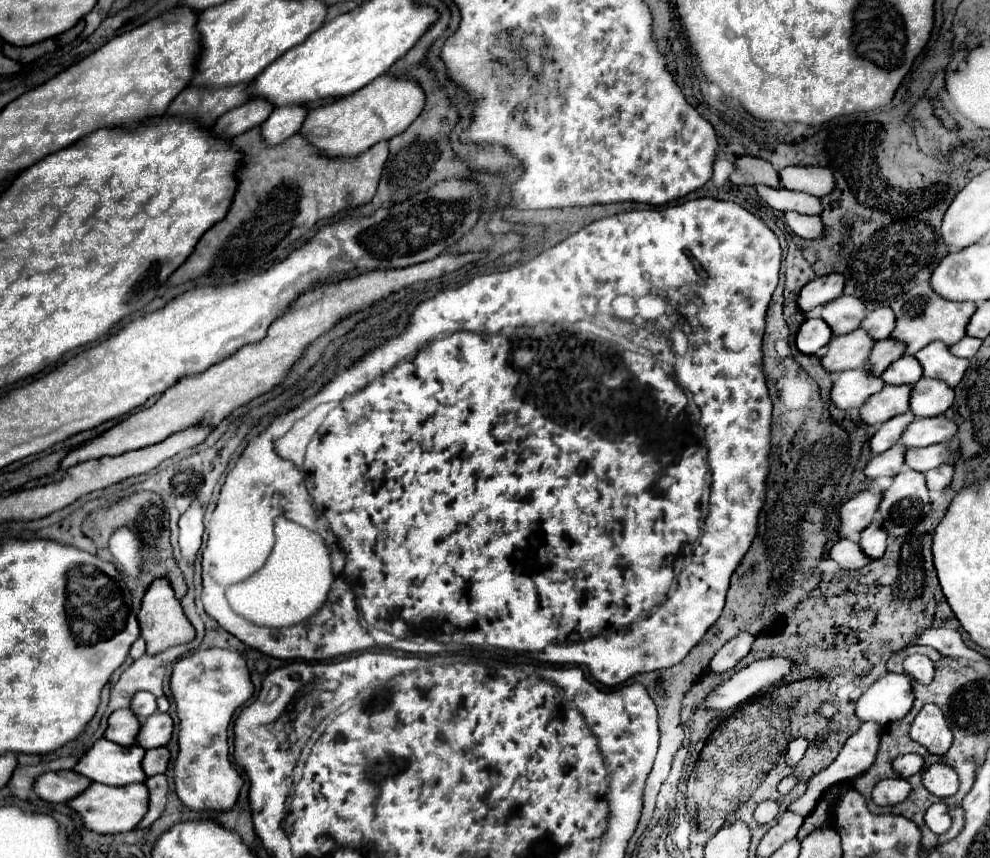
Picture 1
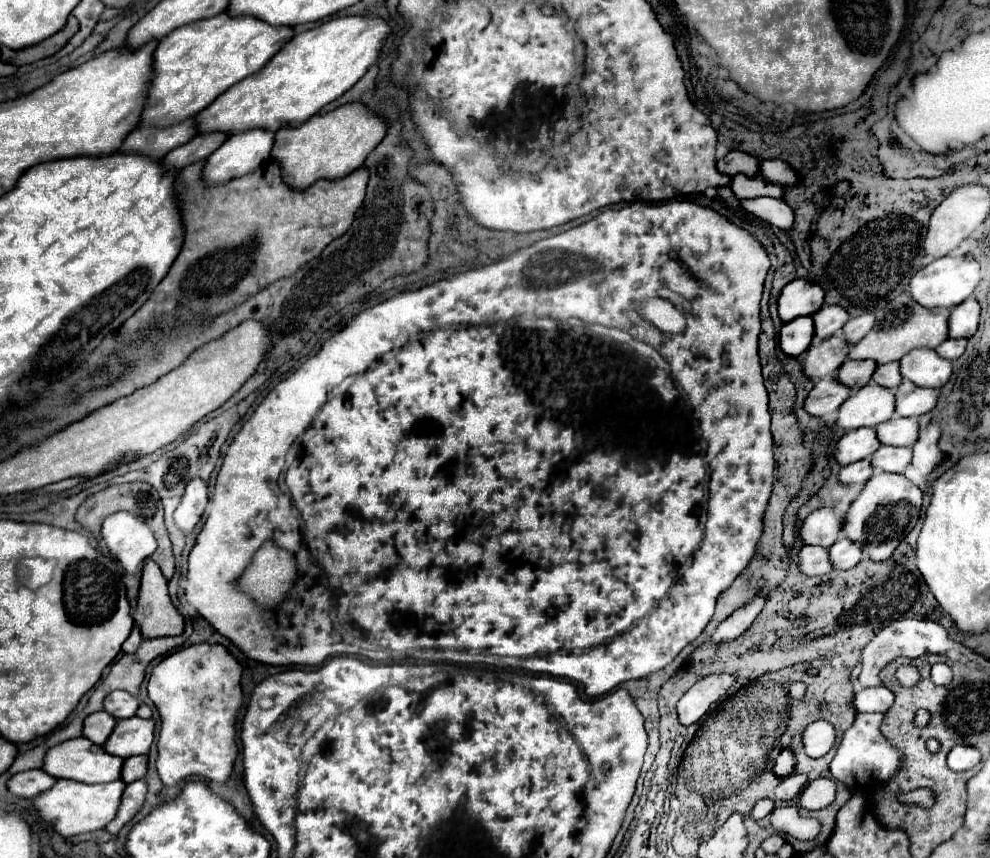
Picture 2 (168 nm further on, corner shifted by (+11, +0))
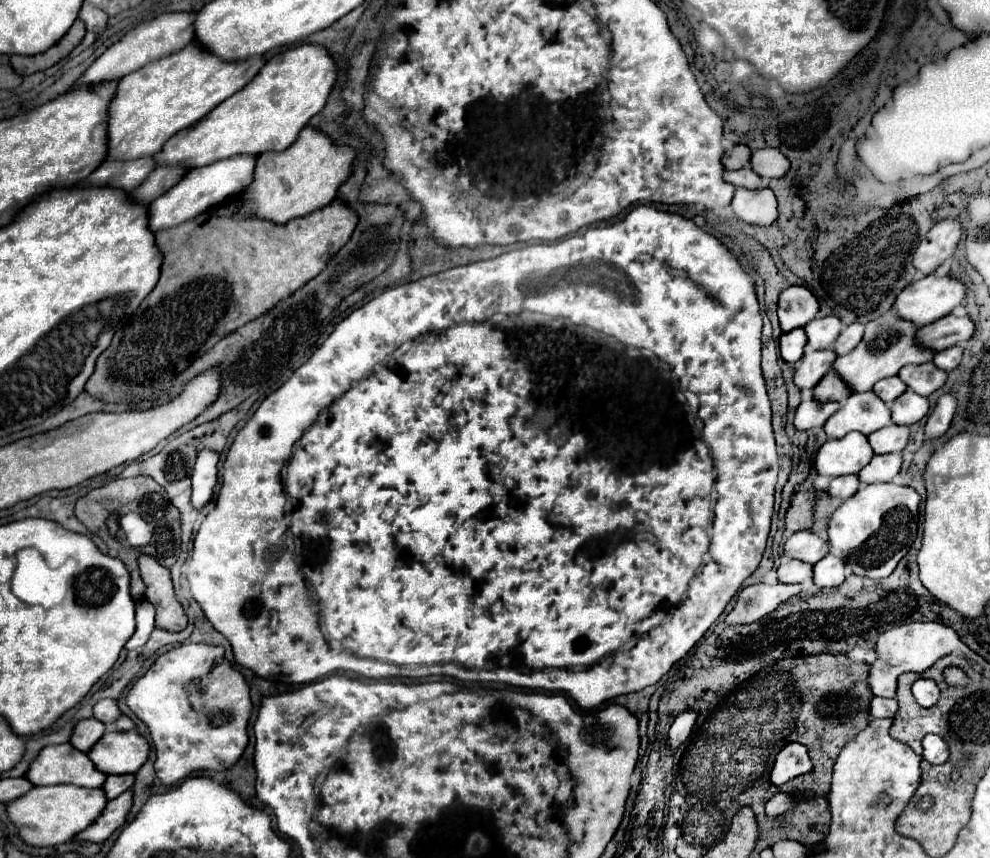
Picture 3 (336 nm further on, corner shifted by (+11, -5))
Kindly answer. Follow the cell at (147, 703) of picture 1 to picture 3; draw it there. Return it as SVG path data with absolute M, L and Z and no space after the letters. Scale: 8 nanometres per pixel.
M101 699L95 707L93 707L93 717L105 725L111 725L113 721L117 721L119 717L119 709L117 709L117 701L115 699Z

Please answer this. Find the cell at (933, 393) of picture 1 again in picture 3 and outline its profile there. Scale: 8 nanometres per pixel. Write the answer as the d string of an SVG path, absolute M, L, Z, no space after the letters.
M905 391L901 397L897 397L891 405L891 421L895 425L913 425L921 421L929 411L927 397L921 397L913 391Z

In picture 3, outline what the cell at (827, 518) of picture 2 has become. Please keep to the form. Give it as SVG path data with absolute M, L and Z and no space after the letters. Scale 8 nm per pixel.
M797 531L787 539L783 545L783 555L789 559L797 559L809 565L815 565L819 559L823 559L829 553L829 545L815 537L811 531Z

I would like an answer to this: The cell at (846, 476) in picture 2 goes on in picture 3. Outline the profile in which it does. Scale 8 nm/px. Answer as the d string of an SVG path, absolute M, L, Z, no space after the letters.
M843 475L843 477L835 477L829 487L827 487L827 495L829 497L839 497L839 499L849 499L851 495L855 495L859 489L859 479L857 475Z

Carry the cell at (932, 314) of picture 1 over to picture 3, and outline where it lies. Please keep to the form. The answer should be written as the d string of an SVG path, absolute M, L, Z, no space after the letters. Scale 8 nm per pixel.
M889 311L865 325L865 335L861 343L851 353L837 357L833 363L833 369L845 381L845 385L849 385L853 393L871 391L879 379L897 375L901 367L911 363L921 365L933 359L933 351L921 351L921 347L917 347L913 339L915 333L917 333L915 327L909 327L909 323L901 323L901 319L897 319L897 315Z

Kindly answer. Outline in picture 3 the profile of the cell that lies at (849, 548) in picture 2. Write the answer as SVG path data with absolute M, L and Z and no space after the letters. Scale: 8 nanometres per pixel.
M827 553L817 565L813 565L813 581L817 587L837 587L845 581L845 561Z

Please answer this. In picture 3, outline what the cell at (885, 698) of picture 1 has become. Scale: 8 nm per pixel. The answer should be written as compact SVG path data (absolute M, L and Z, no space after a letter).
M873 697L871 701L871 717L895 717L897 713L897 699L881 699Z

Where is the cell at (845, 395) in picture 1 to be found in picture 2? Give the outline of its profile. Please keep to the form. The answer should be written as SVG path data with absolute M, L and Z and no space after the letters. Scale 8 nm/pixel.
M835 376L821 378L805 400L805 410L813 416L825 416L837 412L839 406L851 396L851 390Z

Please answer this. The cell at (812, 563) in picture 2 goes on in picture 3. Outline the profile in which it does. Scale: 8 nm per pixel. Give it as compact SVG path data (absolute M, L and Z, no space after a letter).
M793 559L793 561L781 563L777 567L775 575L777 575L779 583L805 583L805 581L813 579L813 567L807 563L797 563Z

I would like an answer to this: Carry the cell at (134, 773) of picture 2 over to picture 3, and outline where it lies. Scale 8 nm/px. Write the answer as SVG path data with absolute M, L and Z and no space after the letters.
M109 775L107 779L105 779L105 783L103 783L103 791L105 791L105 797L107 799L115 799L117 795L121 795L121 793L125 793L127 789L131 789L131 785L133 785L133 775Z

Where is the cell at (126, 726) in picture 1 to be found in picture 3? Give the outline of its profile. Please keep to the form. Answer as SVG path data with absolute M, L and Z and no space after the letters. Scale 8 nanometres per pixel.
M83 719L73 727L69 743L79 751L89 751L103 735L103 731L105 731L105 725L97 723L97 719Z

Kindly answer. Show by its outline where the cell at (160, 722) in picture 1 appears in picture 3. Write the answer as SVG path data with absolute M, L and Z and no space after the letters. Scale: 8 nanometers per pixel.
M107 731L87 753L95 769L105 775L135 773L147 761L149 743L135 731Z

